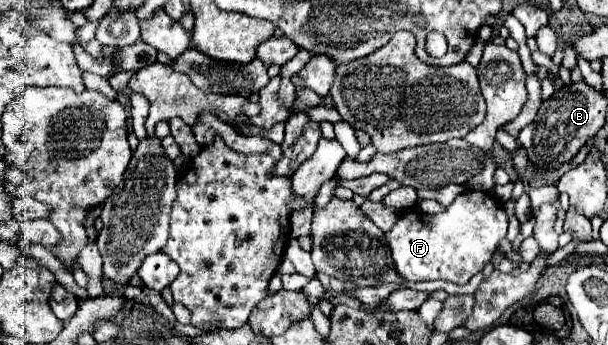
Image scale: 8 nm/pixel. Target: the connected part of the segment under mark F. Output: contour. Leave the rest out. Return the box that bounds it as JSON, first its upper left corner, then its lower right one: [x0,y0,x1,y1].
[386,190,508,284]

